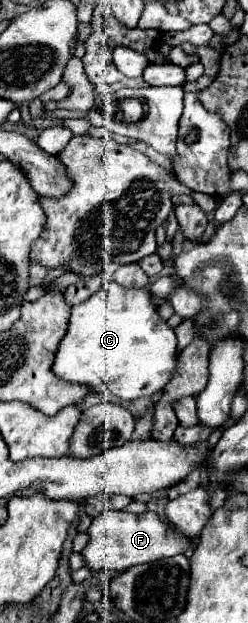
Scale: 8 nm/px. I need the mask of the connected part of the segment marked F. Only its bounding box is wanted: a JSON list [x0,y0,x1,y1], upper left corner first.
[82,511,192,571]

